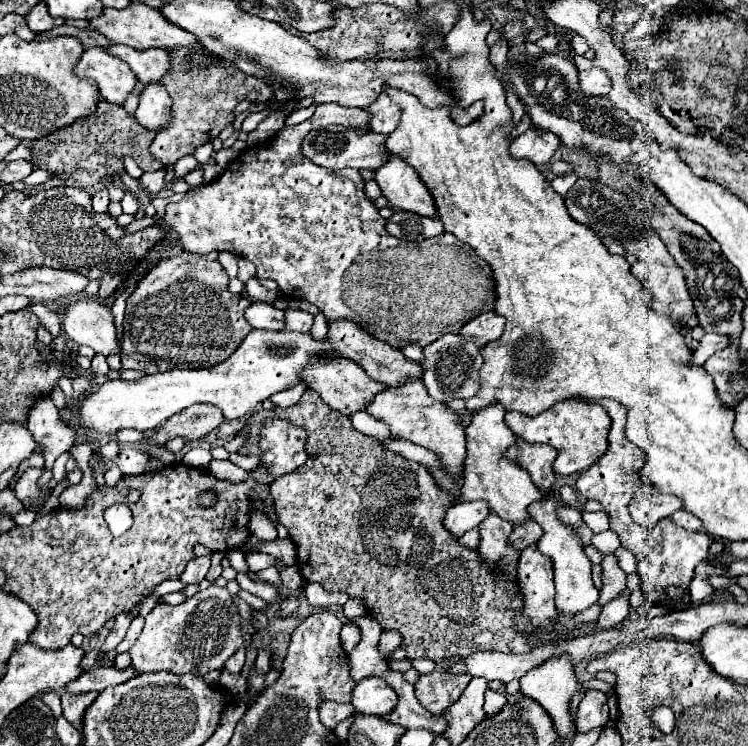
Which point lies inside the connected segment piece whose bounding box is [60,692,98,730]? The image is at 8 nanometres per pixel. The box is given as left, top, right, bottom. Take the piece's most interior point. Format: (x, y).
(74, 707)

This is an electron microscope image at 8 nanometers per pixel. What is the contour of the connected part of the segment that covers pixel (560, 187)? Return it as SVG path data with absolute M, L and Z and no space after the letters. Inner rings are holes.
M570 172L570 174L562 174L562 176L556 176L554 180L552 180L552 188L560 194L560 196L564 196L570 188L572 188L572 184L578 180L578 176L576 176L576 172Z

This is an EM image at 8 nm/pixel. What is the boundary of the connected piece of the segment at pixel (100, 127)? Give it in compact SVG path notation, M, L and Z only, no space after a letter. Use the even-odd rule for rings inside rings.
M100 100L98 110L90 118L80 120L74 126L62 128L58 132L52 132L40 140L34 140L34 146L30 150L34 156L32 164L34 168L42 168L42 170L46 166L54 174L58 174L58 178L62 180L80 182L86 186L100 184L102 180L110 180L114 172L122 172L122 158L132 154L136 164L144 172L156 172L162 168L162 164L156 158L152 158L148 150L154 136L156 132L144 130L140 124L136 124L136 118L126 114L122 106Z

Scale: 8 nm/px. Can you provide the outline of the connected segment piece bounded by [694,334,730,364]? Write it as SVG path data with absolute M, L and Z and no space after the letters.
M704 334L702 340L700 340L700 348L694 352L694 364L704 364L714 352L722 350L728 344L730 344L730 340L726 336L720 336L720 334Z

